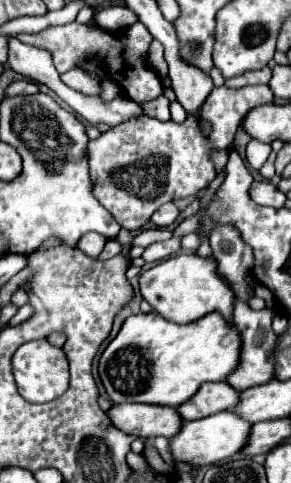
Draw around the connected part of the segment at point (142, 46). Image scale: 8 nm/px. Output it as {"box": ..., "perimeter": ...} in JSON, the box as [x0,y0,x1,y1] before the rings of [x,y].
{"box":[18,22,162,104],"perimeter":[[[70,22],[64,26],[50,26],[38,34],[18,34],[18,40],[24,44],[34,44],[38,48],[46,48],[54,56],[54,66],[58,68],[60,74],[66,70],[74,68],[76,62],[80,60],[90,60],[90,58],[100,58],[106,64],[108,76],[118,82],[120,90],[132,98],[134,102],[142,104],[146,100],[152,100],[162,94],[162,84],[156,72],[146,64],[146,54],[152,42],[150,32],[142,22],[132,24],[124,34],[120,32],[106,32],[100,26],[84,26],[78,22]]]}

